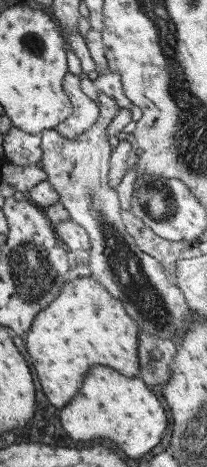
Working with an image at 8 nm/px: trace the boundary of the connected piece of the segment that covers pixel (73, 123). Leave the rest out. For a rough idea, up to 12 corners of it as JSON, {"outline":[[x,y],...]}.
{"outline":[[64,76],[73,111],[55,130],[76,140],[96,122],[99,107],[82,92],[81,79]]}

